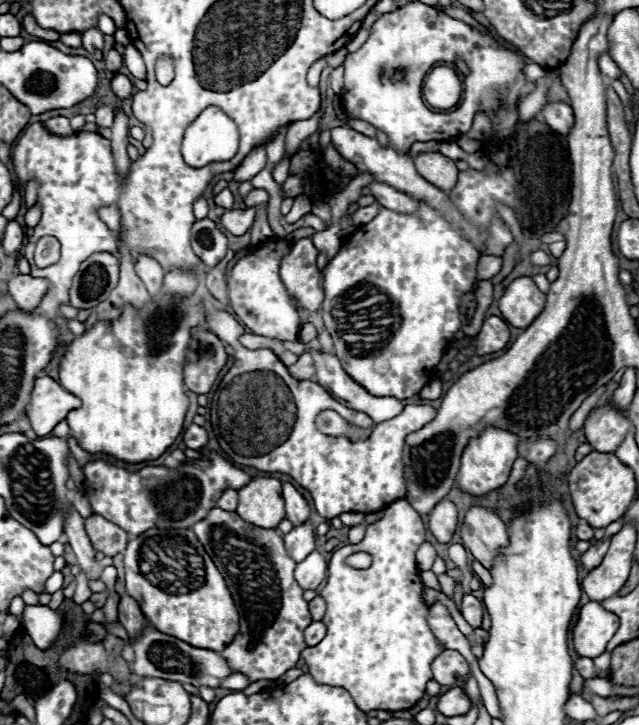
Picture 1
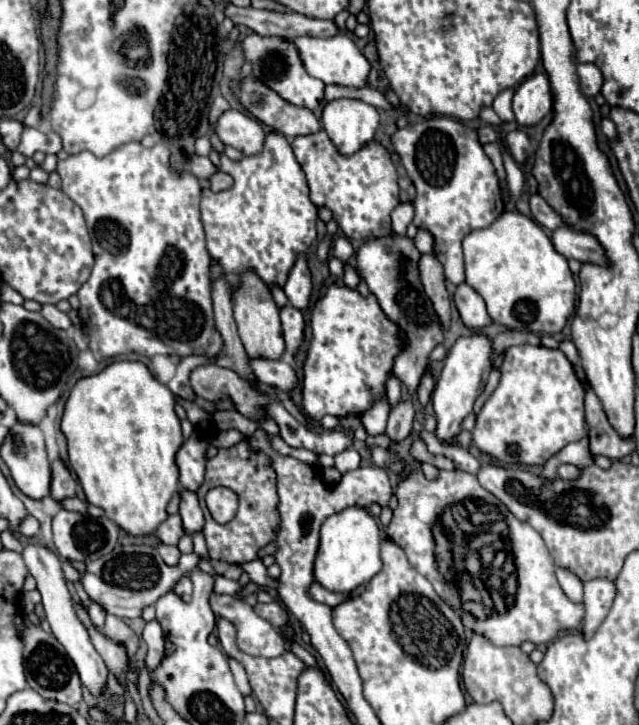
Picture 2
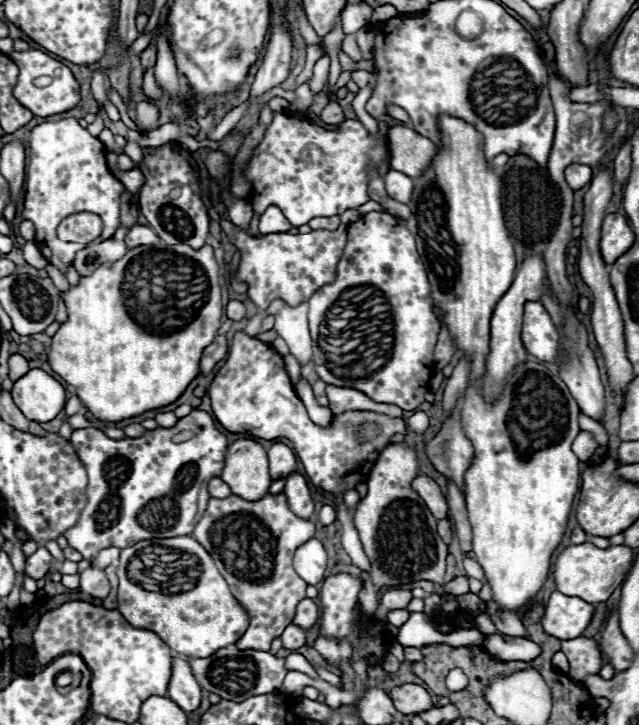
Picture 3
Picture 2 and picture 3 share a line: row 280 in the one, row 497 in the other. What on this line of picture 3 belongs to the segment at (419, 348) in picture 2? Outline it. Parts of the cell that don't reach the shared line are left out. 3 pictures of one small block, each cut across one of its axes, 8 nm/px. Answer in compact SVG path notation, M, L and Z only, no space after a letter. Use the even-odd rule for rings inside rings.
M390 444L376 460L368 476L368 494L360 500L354 526L360 534L372 572L360 592L360 608L374 614L378 608L378 590L384 586L404 586L416 580L432 580L444 586L444 560L448 546L436 532L436 518L428 512L422 498L412 490L412 480L420 472L416 448Z

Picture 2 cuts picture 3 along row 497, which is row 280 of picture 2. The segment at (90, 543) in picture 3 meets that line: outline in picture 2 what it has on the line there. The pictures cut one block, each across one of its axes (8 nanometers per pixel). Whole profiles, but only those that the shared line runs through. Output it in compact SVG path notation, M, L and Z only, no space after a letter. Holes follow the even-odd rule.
M128 142L104 158L96 158L92 152L80 152L80 154L68 156L66 160L58 162L56 172L62 178L62 192L82 208L86 224L88 224L88 232L92 238L96 262L94 262L90 278L78 290L78 298L80 298L78 312L82 318L82 326L90 338L90 350L94 352L94 356L98 360L124 354L126 350L134 350L148 358L154 358L156 354L176 354L180 358L192 356L192 354L204 354L208 358L216 358L216 354L220 354L220 334L216 334L212 298L210 298L210 278L208 278L210 276L210 258L208 258L208 250L204 246L206 240L204 240L204 228L200 222L200 184L198 184L198 178L188 168L184 168L180 172L172 170L170 158L172 158L172 152L164 144L146 148L140 142Z

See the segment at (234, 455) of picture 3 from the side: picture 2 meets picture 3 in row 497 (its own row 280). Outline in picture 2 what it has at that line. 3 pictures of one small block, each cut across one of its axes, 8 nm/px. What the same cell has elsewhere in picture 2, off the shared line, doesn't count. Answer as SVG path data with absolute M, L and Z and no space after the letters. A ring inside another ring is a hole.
M244 270L244 274L240 276L240 284L232 292L232 306L234 306L236 324L238 324L238 334L246 348L246 354L250 358L278 360L284 352L284 338L282 338L282 326L278 318L278 306L270 294L270 288L264 284L264 280L254 270Z

